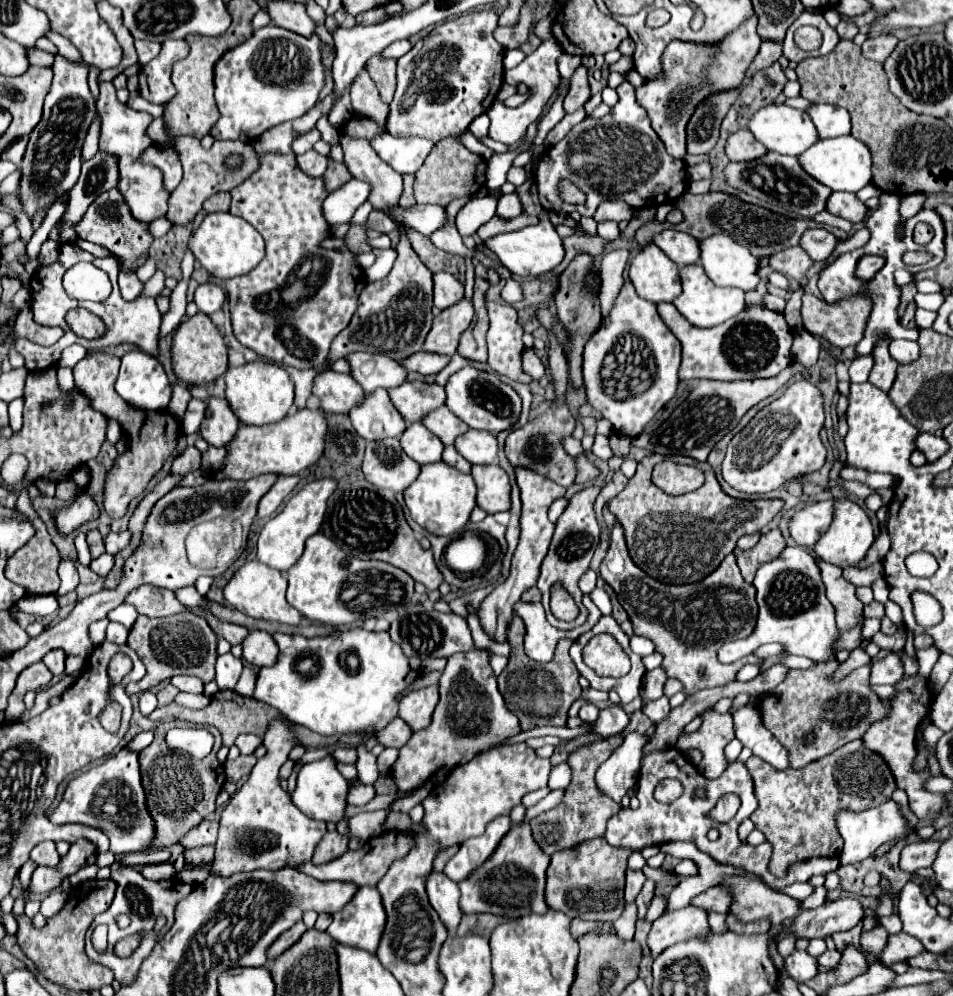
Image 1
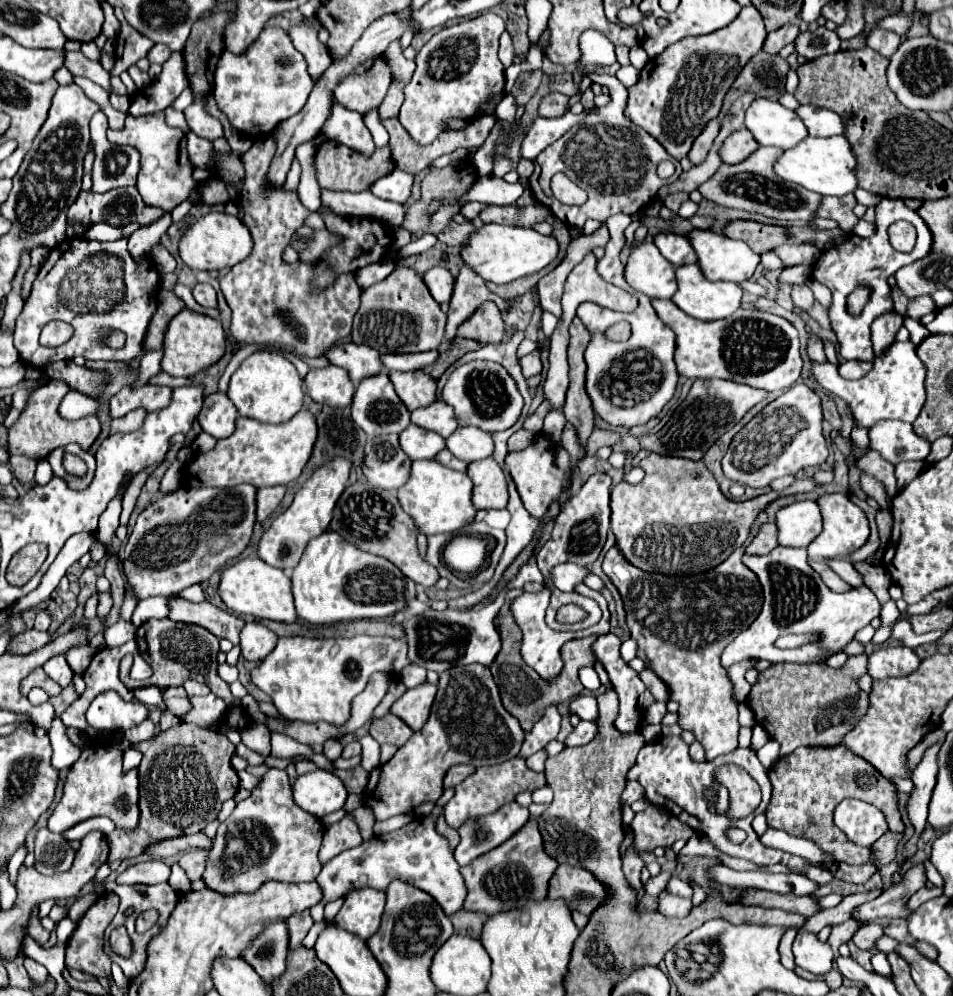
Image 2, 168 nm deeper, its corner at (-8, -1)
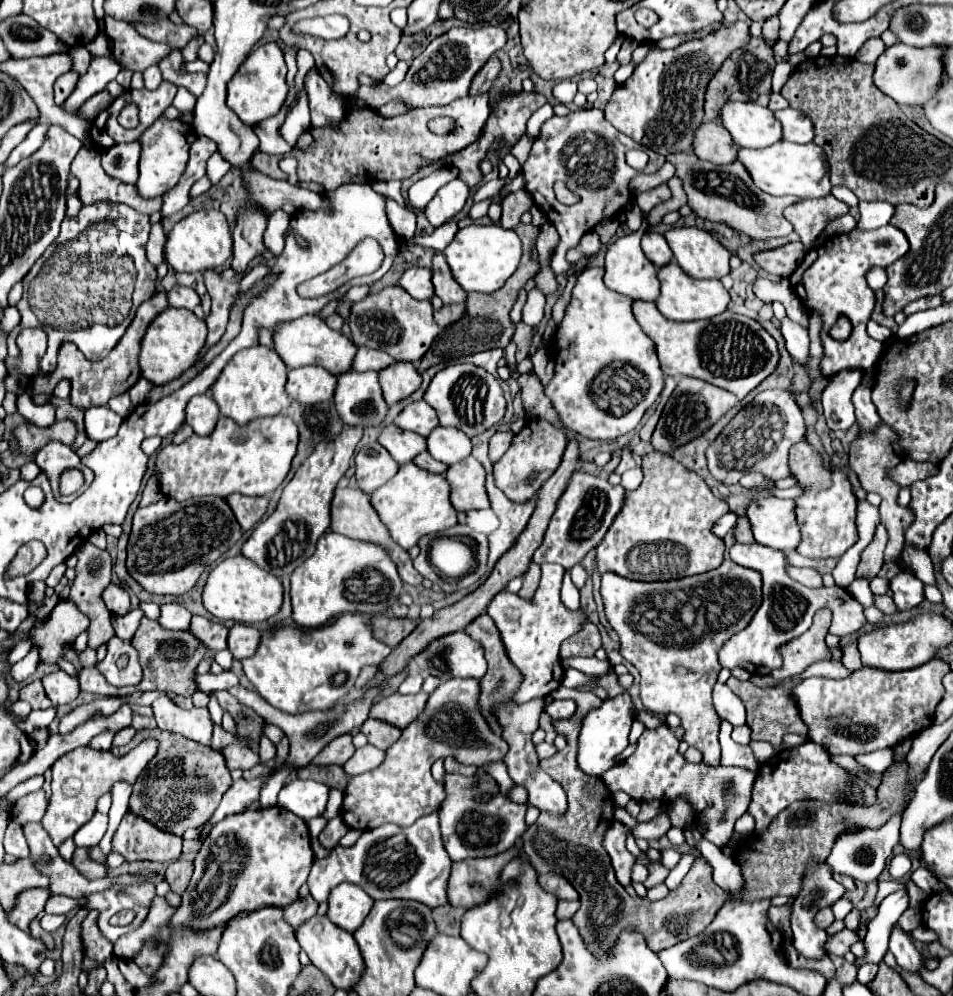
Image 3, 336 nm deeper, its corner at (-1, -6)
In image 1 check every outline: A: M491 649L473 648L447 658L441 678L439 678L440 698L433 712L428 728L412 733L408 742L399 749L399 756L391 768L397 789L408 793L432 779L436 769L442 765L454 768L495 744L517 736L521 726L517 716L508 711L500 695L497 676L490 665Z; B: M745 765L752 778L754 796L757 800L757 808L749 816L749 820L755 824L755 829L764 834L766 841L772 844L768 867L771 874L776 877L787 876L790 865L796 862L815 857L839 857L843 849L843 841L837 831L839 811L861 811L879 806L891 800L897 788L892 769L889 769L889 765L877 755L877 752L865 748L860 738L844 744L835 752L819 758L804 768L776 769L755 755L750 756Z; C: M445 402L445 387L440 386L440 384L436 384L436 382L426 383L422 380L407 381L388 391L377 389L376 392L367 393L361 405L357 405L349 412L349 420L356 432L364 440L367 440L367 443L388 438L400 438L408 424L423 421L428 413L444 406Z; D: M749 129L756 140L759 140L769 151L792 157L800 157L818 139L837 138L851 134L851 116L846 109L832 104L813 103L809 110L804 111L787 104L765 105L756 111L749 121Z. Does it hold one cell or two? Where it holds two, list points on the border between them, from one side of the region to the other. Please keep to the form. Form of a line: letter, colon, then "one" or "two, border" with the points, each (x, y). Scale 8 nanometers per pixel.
A: one
B: one
C: two, border (387, 391), (391, 403), (408, 423)
D: two, border (807, 111), (808, 117), (815, 125), (816, 133), (820, 138)

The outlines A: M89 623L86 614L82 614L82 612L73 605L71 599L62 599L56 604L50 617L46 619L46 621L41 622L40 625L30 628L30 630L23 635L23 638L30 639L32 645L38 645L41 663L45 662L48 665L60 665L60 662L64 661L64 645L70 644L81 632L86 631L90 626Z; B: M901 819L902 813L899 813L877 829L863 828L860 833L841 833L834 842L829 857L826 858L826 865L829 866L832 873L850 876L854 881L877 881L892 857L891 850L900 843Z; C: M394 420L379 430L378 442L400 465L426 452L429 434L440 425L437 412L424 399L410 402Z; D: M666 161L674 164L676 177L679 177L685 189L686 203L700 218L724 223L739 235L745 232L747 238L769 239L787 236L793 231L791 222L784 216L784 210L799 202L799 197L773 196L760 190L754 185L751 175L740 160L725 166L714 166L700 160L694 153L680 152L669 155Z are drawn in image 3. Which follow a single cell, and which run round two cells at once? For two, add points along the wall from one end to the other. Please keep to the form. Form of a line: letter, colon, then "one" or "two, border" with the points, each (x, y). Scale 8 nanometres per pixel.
A: one
B: one
C: two, border (393, 423), (402, 429), (419, 433), (426, 439)
D: one

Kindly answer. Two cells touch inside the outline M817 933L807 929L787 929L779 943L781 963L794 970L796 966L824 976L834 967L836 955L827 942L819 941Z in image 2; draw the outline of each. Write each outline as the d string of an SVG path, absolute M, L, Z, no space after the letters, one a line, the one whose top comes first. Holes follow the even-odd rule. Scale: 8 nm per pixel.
M799 929L793 942L793 952L796 966L813 973L824 976L834 967L836 955L827 942L819 941L817 933Z
M787 929L779 943L779 952L781 955L781 963L788 968L794 970L796 967L795 956L792 949L795 937L797 937L797 929Z

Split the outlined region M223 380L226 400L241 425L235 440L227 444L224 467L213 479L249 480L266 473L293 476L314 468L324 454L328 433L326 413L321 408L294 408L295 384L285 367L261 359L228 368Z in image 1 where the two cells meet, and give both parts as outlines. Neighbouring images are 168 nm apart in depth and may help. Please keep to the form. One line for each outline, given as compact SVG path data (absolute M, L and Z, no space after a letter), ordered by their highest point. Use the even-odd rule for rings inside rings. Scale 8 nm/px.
M263 359L248 362L244 366L228 368L223 380L226 383L225 397L232 411L247 426L264 426L280 422L294 410L295 384L285 367Z
M294 408L280 422L264 426L247 426L241 423L235 440L227 444L224 467L213 475L213 479L249 480L259 474L276 473L293 476L304 474L306 468L314 468L324 454L328 433L326 413L318 408Z

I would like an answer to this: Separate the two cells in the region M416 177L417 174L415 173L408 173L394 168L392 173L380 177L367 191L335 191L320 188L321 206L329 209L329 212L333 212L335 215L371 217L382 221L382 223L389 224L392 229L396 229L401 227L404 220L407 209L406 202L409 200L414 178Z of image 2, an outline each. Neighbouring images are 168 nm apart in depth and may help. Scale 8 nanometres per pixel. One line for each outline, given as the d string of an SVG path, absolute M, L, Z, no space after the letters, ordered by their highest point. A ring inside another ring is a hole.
M394 168L392 173L380 177L378 181L371 185L369 191L380 199L406 206L416 177L417 174L415 173Z
M320 188L321 206L339 216L375 218L389 224L392 229L401 227L407 207L386 201L369 190L360 192L335 191Z

